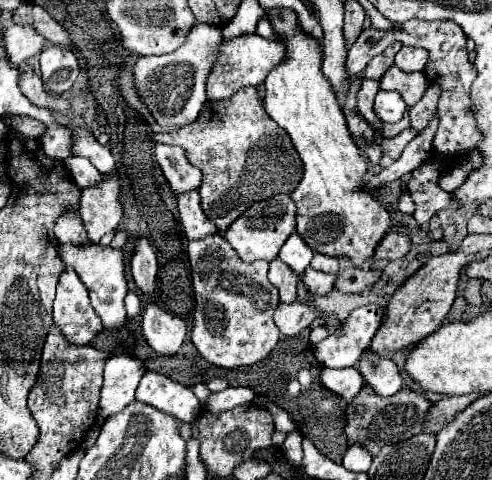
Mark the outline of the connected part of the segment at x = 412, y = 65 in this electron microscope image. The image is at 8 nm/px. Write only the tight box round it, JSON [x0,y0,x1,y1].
[394,47,428,73]

